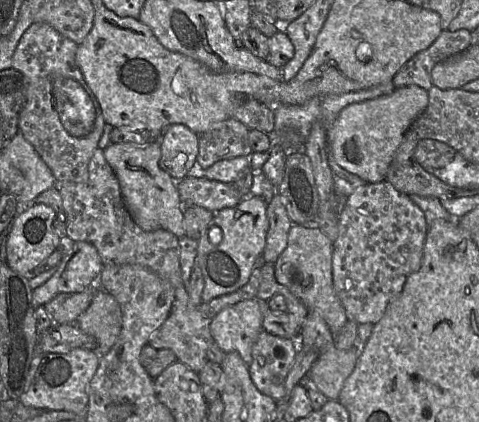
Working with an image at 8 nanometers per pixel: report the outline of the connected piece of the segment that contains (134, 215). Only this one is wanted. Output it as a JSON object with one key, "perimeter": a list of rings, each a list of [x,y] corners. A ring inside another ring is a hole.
{"perimeter":[[[160,142],[147,145],[133,143],[110,144],[103,150],[104,157],[114,171],[124,205],[133,221],[144,231],[165,229],[178,238],[185,235],[183,225],[184,206],[180,200],[176,181],[160,166]]]}

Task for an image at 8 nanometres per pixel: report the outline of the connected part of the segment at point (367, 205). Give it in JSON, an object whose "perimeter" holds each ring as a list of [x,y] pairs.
{"perimeter":[[[387,180],[366,183],[344,200],[339,215],[338,237],[333,242],[333,287],[347,320],[375,325],[384,316],[388,304],[401,293],[407,277],[421,267],[428,224],[423,211],[408,195],[397,191]]]}

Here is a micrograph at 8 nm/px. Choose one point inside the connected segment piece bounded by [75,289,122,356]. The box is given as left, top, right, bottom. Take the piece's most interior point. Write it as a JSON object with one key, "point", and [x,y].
{"point":[102,319]}

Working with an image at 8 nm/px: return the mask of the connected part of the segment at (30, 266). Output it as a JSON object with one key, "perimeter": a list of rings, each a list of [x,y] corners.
{"perimeter":[[[32,203],[24,206],[15,217],[6,241],[5,261],[21,275],[31,275],[59,246],[61,237],[54,231],[54,210],[45,204]]]}

